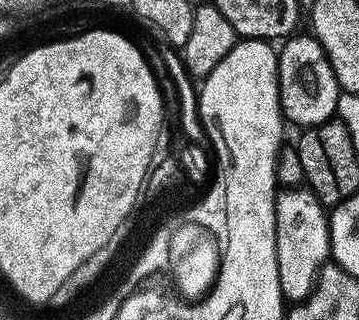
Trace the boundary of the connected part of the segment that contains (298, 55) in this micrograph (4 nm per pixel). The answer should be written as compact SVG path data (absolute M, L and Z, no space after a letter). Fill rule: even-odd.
M297 32L283 39L281 46L284 47L279 47L276 59L280 111L296 128L307 128L327 122L336 113L341 89L322 44L311 33Z

